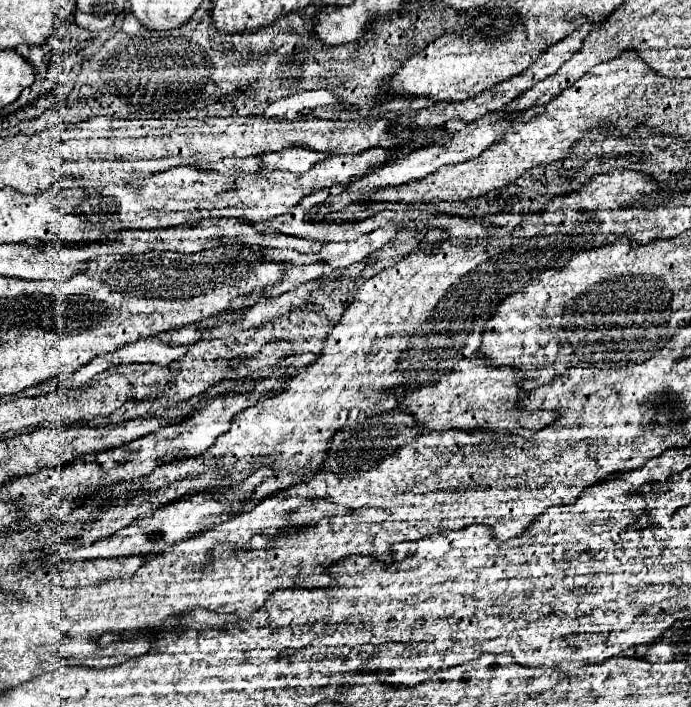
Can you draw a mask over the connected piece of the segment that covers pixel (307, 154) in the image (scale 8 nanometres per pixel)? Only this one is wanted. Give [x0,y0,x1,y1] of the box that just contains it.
[260,147,330,173]

